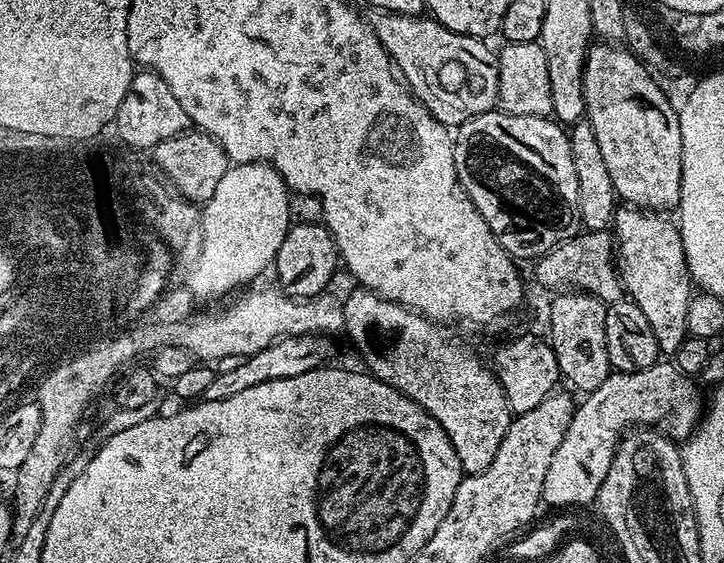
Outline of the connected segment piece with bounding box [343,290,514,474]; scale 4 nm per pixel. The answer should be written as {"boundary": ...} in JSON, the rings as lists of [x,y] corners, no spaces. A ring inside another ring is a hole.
{"boundary":[[[356,290],[352,297],[343,301],[344,326],[358,355],[364,359],[363,367],[377,380],[385,380],[390,387],[396,388],[409,396],[415,404],[422,406],[442,426],[442,430],[450,438],[454,454],[458,454],[458,462],[465,473],[475,474],[486,470],[490,462],[494,462],[494,454],[498,454],[498,446],[502,446],[502,438],[514,417],[508,410],[506,394],[500,385],[500,379],[487,363],[480,361],[480,356],[464,344],[460,336],[451,332],[451,327],[435,320],[427,320],[419,316],[414,324],[370,324],[372,318],[384,314],[382,310],[392,310],[383,302],[376,302],[376,295],[367,290]]]}

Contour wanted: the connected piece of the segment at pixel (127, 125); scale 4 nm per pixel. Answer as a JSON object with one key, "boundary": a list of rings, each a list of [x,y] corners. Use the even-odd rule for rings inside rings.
{"boundary":[[[140,70],[133,75],[126,98],[122,98],[122,106],[114,121],[114,132],[127,147],[150,150],[158,146],[158,142],[166,142],[166,138],[180,135],[189,124],[186,110],[182,110],[178,98],[174,98],[174,93],[170,91],[170,86],[162,82],[155,70]]]}

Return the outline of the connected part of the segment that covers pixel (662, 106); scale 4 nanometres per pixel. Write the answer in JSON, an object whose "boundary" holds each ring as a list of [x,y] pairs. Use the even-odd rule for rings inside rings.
{"boundary":[[[596,42],[588,49],[584,60],[584,115],[594,130],[594,138],[598,138],[598,150],[602,150],[602,159],[606,162],[606,170],[610,170],[610,182],[614,182],[616,195],[625,205],[668,214],[680,202],[682,130],[677,105],[668,101],[667,94],[656,81],[657,77],[627,47]]]}

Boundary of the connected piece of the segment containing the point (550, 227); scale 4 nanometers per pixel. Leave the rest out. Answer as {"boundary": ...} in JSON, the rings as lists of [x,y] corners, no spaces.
{"boundary":[[[493,110],[469,116],[461,124],[454,132],[454,166],[460,185],[509,256],[520,262],[535,261],[581,231],[578,174],[574,174],[569,133],[555,119]]]}

